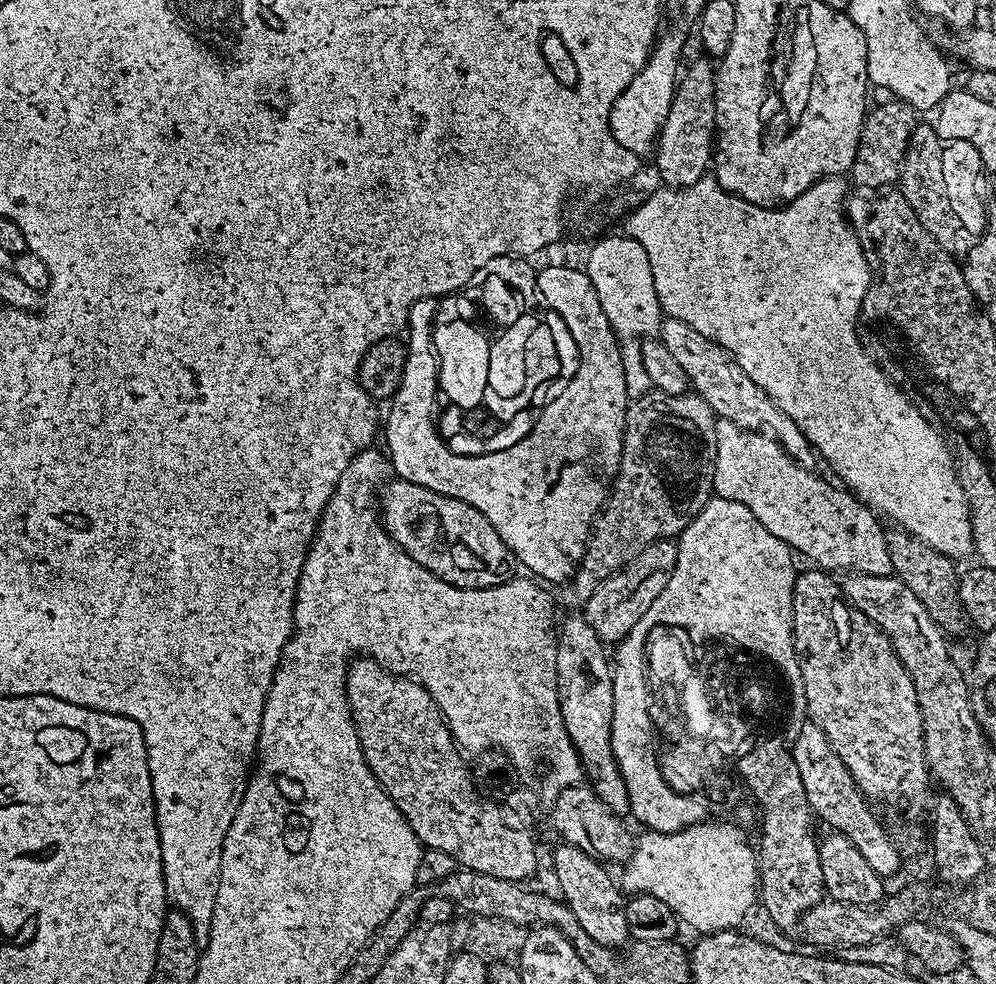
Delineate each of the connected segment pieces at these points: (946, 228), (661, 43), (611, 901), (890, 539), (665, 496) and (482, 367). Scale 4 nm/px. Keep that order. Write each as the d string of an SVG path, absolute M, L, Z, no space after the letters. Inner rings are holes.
M919 123L908 140L907 152L900 168L898 188L904 200L918 215L918 220L939 245L944 240L957 240L960 227L954 211L950 209L946 181L944 179L942 150L944 144L933 125Z
M672 32L669 36L657 35L652 53L648 56L644 68L634 74L630 86L618 94L606 117L607 131L616 139L617 149L632 152L638 158L651 153L656 147L656 139L660 136L662 126L666 122L666 114L670 114L672 99L676 93L678 73L681 71L680 55L684 52L684 36L680 32Z
M560 842L557 845L556 853L552 856L556 884L564 891L563 899L568 909L574 914L574 918L578 918L582 930L586 930L586 934L590 934L594 942L602 942L602 946L607 948L619 949L629 943L630 933L624 913L626 900L617 881L615 884L611 874L604 869L607 867L590 853L578 850L572 844Z
M892 530L886 535L886 546L890 550L890 560L894 575L914 594L918 594L918 602L926 606L926 614L938 625L940 631L949 637L956 636L966 628L966 617L960 605L960 595L956 589L958 568L955 568L949 557L943 556L938 550L926 546L917 536L911 536L903 530Z
M653 390L647 396L629 403L628 412L624 415L624 445L620 451L618 471L604 501L604 507L600 509L593 523L592 531L588 534L588 545L584 548L584 556L580 560L580 567L576 569L570 581L574 599L580 600L579 602L586 602L598 590L598 586L602 581L609 580L621 568L625 568L625 566L632 563L632 560L638 558L638 554L642 554L648 546L659 540L670 540L679 537L680 533L686 530L686 526L690 526L692 519L707 506L714 495L712 483L714 482L714 466L716 465L716 421L717 417L713 415L710 406L697 394L671 396L665 392Z
M442 320L433 327L432 345L439 366L437 385L441 395L445 395L451 405L463 412L469 412L476 407L479 409L483 405L485 388L489 384L489 337L486 338L476 327L464 320Z

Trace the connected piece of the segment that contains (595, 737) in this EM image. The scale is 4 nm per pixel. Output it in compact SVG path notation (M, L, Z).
M583 618L568 620L564 629L559 629L558 639L554 644L554 659L556 661L556 689L558 690L558 702L562 722L566 726L566 734L570 742L576 747L576 753L580 755L580 763L586 773L590 786L596 792L596 796L614 814L627 813L629 811L629 788L624 781L622 769L616 765L616 755L612 749L612 715L614 714L614 686L612 685L613 665L610 656L606 653L606 645L594 634L590 622Z

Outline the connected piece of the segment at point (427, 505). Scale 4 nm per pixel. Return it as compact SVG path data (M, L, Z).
M393 478L379 489L378 515L392 543L410 554L410 558L414 558L418 566L430 570L430 574L434 574L442 582L456 588L493 588L508 583L517 575L517 558L506 546L506 542L498 538L498 530L494 530L494 526L486 522L484 515L466 502L443 496L434 490L426 490L426 486L418 486L414 482Z

